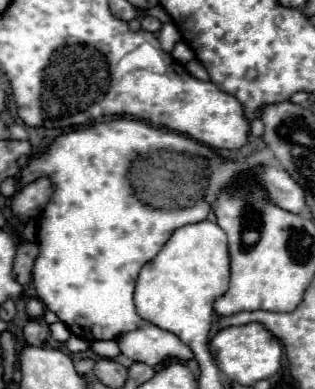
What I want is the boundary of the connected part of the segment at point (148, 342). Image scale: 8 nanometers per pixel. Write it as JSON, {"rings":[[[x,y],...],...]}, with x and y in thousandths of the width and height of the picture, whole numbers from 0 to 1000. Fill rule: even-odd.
{"rings":[[[483,833],[387,859],[387,869],[375,869],[375,889],[394,915],[406,915],[425,931],[457,931],[470,941],[495,941],[533,920],[616,920],[610,900],[590,884],[578,884],[578,874],[559,859]]]}

